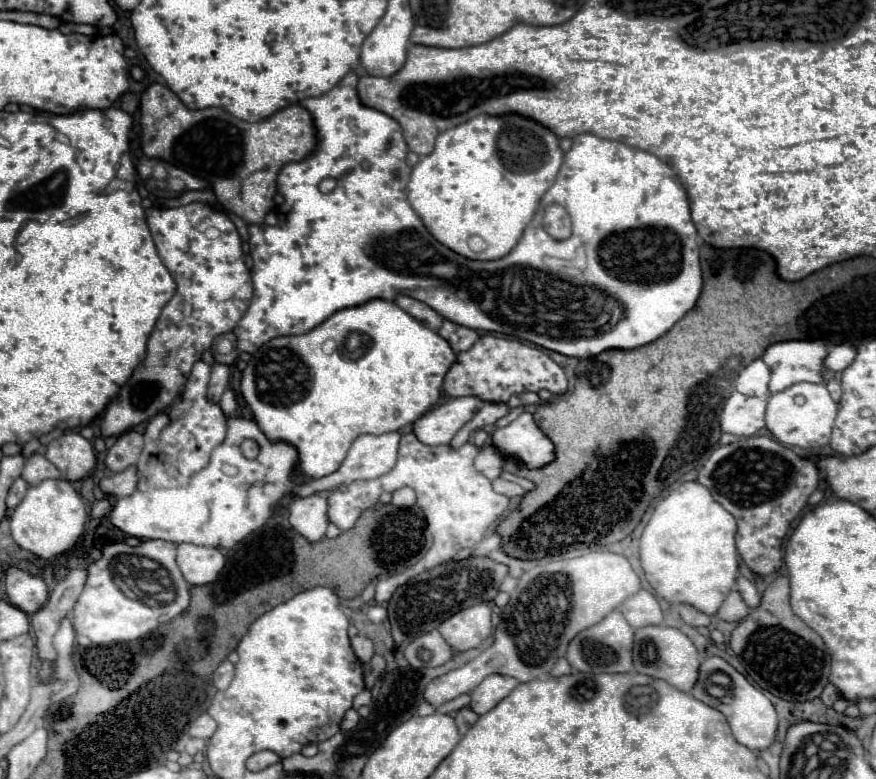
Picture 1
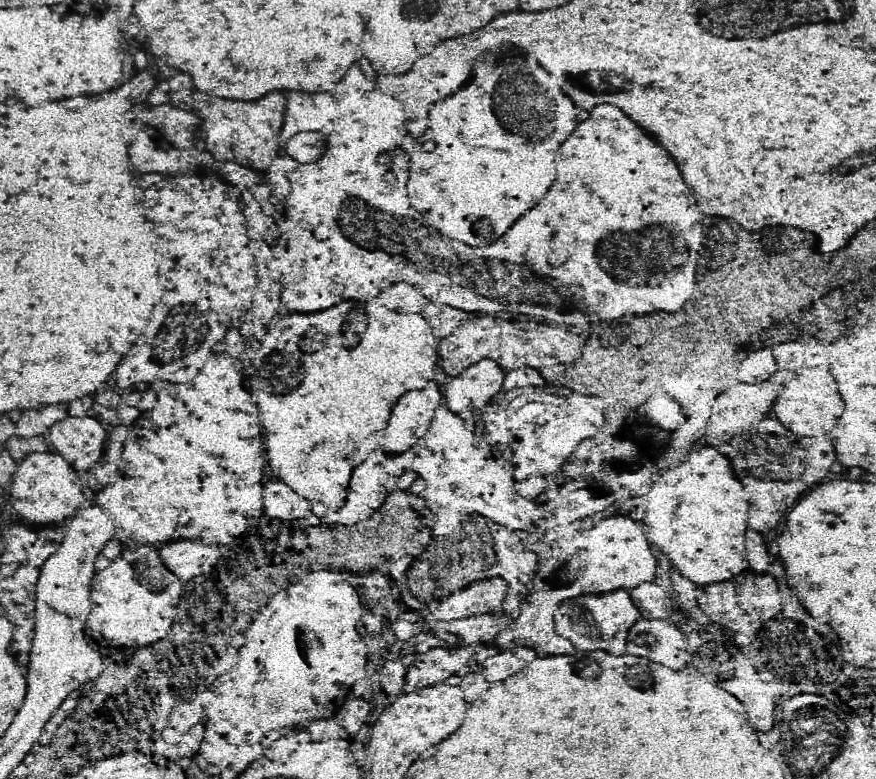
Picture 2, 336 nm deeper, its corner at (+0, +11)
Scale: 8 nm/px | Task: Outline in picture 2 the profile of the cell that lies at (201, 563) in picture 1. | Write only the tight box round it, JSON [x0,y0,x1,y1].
[157,540,217,580]

